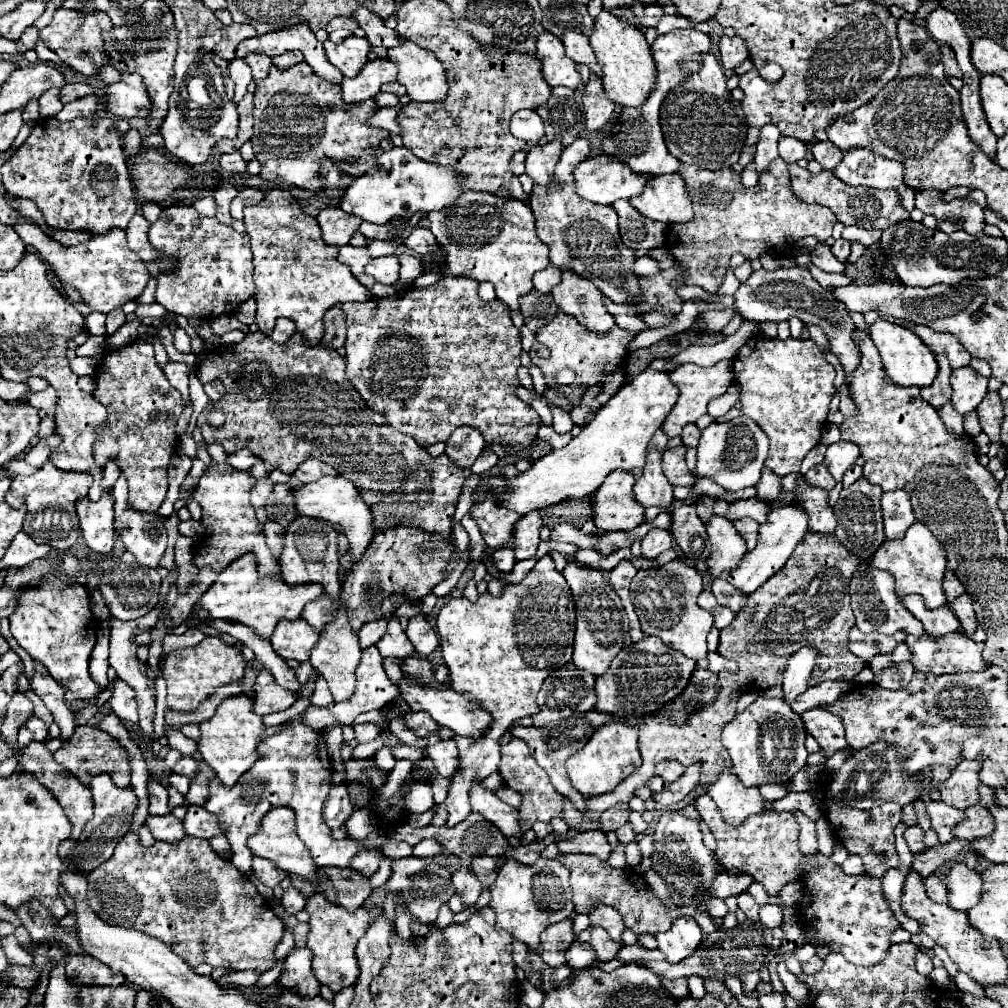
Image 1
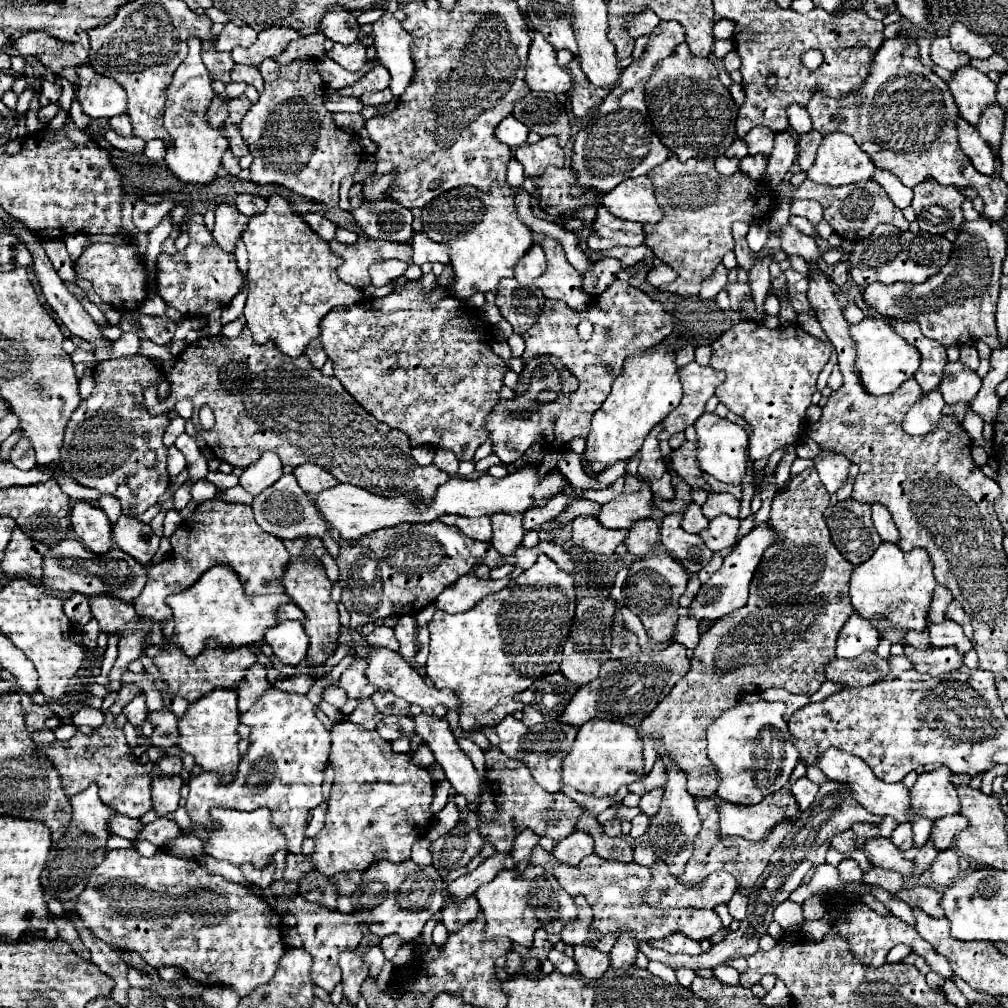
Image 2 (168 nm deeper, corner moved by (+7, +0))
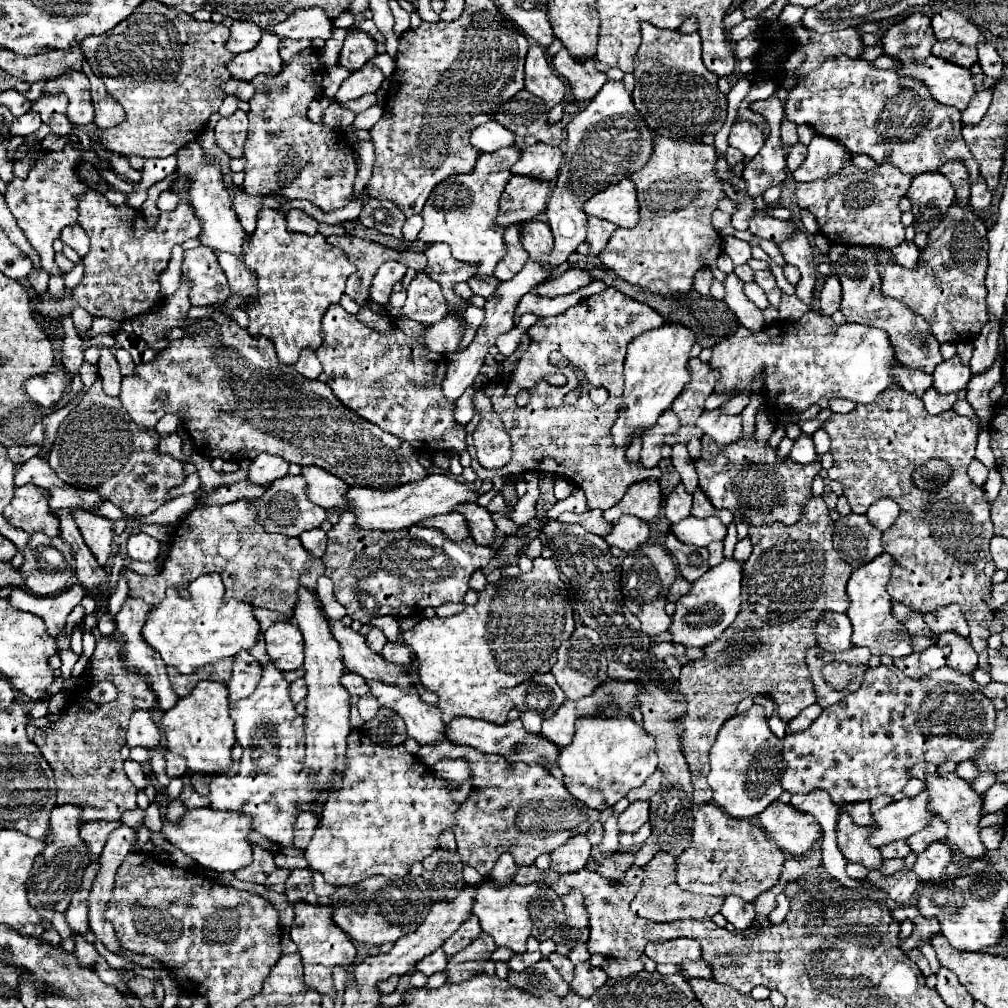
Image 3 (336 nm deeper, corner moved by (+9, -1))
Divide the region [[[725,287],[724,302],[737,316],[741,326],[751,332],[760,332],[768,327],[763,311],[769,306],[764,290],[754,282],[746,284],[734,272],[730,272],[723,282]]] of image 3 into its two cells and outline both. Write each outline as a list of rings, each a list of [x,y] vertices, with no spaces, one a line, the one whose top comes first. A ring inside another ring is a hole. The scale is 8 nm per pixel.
[[[734,272],[726,276],[723,284],[725,287],[724,302],[737,316],[741,326],[745,326],[751,332],[760,332],[768,327],[763,311],[744,294],[745,283]]]
[[[746,282],[743,286],[744,294],[754,303],[755,306],[758,306],[760,310],[764,311],[765,308],[769,306],[768,298],[764,294],[764,290],[757,286],[754,282]]]

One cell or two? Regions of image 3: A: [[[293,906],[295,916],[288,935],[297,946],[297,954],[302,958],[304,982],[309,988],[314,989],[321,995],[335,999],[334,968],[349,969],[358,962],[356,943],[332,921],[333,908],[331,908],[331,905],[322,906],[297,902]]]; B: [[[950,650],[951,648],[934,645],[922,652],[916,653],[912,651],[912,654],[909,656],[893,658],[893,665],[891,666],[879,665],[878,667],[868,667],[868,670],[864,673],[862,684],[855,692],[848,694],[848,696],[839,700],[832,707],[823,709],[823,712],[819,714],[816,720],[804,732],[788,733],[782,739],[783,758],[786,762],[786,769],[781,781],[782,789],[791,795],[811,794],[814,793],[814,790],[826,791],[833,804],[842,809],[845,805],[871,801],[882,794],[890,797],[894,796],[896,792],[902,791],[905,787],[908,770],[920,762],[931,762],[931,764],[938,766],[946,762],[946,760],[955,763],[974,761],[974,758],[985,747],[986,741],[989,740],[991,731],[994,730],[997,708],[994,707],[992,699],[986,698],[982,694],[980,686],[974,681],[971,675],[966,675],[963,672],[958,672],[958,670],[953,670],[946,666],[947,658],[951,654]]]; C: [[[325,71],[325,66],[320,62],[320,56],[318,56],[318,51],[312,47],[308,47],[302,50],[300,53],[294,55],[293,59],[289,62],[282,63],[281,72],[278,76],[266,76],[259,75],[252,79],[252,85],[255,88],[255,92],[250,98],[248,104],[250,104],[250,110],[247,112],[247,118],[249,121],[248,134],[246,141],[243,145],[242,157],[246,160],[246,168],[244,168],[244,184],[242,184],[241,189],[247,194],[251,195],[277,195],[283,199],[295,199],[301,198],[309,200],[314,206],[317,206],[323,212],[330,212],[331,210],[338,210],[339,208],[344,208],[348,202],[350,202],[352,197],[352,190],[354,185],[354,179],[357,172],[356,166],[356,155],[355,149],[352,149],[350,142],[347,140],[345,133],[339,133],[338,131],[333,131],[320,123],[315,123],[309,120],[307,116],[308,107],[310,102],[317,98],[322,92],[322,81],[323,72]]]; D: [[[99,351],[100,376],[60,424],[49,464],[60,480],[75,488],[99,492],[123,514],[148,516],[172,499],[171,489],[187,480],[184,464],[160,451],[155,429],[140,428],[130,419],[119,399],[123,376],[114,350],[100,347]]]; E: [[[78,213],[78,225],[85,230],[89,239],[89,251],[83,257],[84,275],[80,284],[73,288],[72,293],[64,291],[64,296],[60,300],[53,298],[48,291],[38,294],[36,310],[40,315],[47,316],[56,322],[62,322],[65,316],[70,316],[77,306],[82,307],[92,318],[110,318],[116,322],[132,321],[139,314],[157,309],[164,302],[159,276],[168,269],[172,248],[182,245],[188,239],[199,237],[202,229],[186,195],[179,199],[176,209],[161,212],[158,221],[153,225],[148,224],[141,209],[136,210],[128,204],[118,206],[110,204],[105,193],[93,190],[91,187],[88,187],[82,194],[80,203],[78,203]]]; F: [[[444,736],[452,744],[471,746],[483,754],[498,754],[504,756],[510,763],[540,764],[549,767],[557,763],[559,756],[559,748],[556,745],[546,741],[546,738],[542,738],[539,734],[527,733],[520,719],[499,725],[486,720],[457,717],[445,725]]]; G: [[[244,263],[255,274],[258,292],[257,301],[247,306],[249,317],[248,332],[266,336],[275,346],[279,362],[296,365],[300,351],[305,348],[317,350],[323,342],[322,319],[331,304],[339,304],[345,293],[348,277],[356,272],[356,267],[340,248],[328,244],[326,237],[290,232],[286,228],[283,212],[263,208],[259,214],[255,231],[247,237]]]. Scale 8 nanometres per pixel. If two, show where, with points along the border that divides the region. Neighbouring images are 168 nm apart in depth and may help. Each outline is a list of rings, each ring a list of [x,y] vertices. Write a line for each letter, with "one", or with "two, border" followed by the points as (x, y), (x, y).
A: one
B: two, border (892, 665), (899, 667), (909, 677), (914, 678), (920, 677), (930, 670), (946, 666)
C: one
D: two, border (99, 377), (102, 389), (106, 393), (118, 397)
E: one
F: one
G: one

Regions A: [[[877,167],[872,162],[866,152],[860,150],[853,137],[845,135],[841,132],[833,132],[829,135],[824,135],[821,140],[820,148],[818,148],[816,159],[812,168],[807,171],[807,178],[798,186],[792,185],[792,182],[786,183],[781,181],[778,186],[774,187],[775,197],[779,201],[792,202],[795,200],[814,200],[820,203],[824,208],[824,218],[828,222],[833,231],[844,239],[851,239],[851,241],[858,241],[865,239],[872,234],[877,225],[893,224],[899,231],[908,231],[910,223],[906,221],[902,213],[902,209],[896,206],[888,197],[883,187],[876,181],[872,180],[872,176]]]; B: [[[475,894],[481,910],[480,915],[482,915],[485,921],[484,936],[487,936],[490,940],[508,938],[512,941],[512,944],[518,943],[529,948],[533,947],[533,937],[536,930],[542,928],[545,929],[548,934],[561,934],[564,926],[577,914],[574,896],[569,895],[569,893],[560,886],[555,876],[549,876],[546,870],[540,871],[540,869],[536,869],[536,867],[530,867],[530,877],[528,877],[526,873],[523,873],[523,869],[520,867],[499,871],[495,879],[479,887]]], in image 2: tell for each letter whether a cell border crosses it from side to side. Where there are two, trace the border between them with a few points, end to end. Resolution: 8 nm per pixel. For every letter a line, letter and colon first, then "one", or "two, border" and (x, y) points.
A: two, border (806, 178), (810, 178), (820, 184), (834, 186), (871, 180)
B: one

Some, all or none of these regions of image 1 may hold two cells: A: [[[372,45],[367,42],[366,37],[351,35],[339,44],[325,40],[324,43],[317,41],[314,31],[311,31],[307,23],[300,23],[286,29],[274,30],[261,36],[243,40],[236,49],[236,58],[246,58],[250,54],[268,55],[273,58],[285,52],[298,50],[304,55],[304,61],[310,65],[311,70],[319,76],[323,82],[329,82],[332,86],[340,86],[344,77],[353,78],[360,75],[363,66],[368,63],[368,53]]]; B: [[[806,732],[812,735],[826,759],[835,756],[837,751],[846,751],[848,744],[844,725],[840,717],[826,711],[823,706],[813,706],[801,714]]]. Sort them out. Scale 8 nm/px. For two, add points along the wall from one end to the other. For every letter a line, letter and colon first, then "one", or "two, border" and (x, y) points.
A: two, border (324, 43), (323, 48), (326, 58), (344, 76)
B: one

